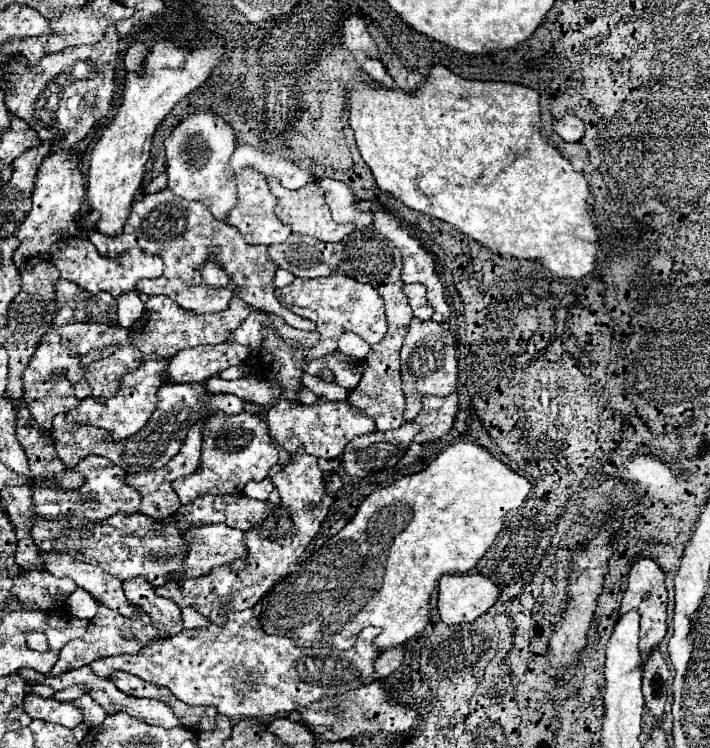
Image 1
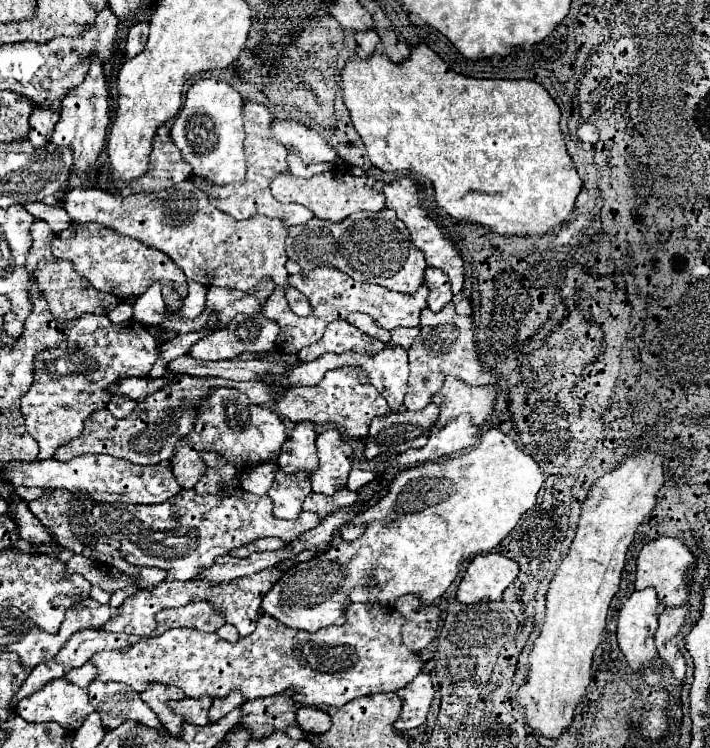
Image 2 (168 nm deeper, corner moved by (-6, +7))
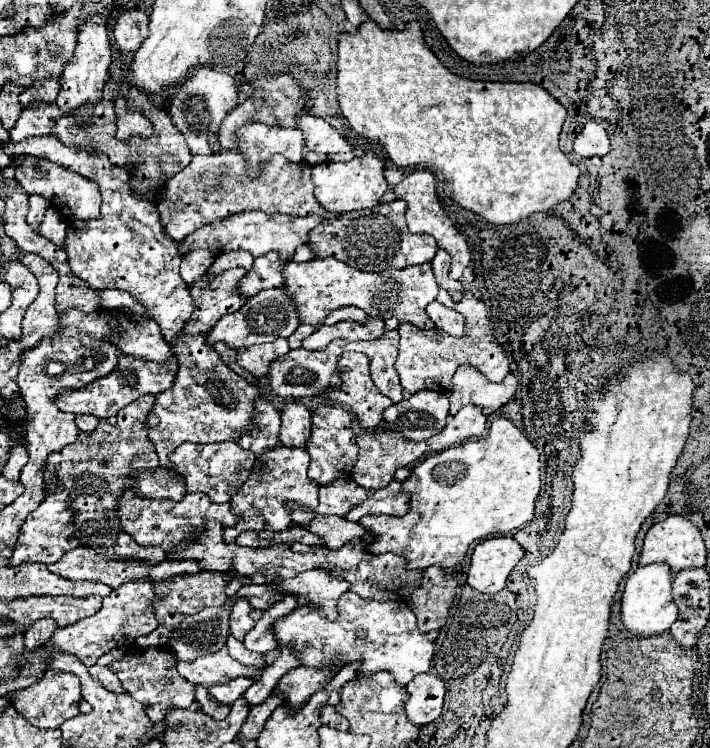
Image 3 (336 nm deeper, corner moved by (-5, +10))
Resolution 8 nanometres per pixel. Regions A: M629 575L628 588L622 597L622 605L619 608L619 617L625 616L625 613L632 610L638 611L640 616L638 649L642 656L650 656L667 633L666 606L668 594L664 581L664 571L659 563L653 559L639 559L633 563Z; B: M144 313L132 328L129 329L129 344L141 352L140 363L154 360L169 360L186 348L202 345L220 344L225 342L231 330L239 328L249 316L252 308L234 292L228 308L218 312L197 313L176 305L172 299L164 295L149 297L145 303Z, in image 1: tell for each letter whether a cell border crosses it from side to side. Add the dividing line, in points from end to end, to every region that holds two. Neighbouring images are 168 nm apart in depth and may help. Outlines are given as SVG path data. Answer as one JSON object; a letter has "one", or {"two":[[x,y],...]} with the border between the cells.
{"A":"one","B":"one"}

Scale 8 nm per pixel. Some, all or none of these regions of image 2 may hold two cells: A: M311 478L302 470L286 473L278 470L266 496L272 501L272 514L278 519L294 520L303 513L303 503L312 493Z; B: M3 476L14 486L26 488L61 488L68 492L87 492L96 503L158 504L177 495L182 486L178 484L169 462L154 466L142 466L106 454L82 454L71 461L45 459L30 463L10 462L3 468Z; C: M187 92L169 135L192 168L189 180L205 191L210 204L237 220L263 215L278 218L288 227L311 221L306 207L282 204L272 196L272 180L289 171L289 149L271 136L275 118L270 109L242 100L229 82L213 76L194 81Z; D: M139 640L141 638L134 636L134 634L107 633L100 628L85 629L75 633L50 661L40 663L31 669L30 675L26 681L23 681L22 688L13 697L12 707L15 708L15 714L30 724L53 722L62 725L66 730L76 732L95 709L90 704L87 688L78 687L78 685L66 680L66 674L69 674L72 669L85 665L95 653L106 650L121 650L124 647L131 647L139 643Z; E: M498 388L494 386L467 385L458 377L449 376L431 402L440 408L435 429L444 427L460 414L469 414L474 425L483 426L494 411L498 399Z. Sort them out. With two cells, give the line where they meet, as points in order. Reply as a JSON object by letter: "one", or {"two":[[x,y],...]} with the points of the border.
{"A":"one","B":"one","C":{"two":[[245,101],[241,107],[246,162],[244,177],[233,183],[217,184],[191,174]]},"D":{"two":[[64,678],[60,677],[49,680],[33,693],[20,700],[15,708]]},"E":"one"}

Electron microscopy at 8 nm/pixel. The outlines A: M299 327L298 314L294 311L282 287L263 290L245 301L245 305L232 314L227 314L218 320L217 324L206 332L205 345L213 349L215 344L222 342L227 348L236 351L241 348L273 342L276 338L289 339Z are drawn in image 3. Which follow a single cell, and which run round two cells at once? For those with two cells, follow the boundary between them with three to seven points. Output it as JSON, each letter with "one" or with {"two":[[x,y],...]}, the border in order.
{"A":"one"}

